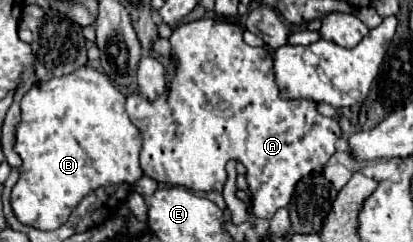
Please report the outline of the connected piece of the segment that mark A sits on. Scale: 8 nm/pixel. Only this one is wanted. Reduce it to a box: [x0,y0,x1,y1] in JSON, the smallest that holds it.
[127,18,341,218]

